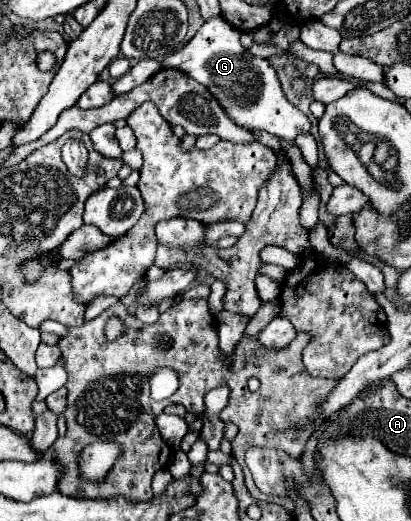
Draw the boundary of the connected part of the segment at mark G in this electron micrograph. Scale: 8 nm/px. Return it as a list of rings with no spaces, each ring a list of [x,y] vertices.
[[[222,16],[208,18],[196,36],[182,50],[168,56],[162,66],[182,70],[196,82],[208,86],[226,114],[246,130],[266,130],[286,142],[294,142],[298,134],[310,132],[310,118],[288,102],[274,68],[264,58],[248,54],[240,44],[240,32]]]

